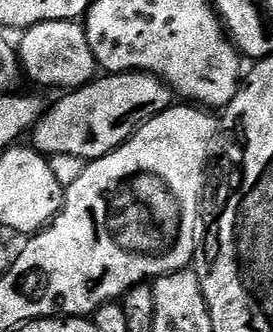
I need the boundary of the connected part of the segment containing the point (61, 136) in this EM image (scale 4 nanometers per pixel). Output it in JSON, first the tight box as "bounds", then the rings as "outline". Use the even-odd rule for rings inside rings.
{"bounds":[30,72,174,160],"outline":[[[143,72],[105,73],[103,76],[93,78],[85,86],[61,93],[59,96],[61,98],[53,106],[51,103],[45,109],[44,115],[32,127],[30,131],[31,145],[45,156],[61,154],[62,156],[78,156],[85,160],[101,158],[111,150],[117,150],[140,125],[148,122],[155,114],[161,114],[162,111],[168,110],[174,105],[174,95],[167,82],[154,74]]]}

